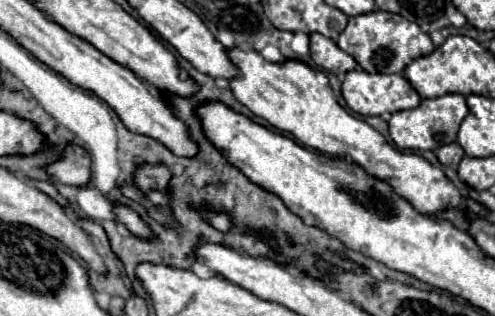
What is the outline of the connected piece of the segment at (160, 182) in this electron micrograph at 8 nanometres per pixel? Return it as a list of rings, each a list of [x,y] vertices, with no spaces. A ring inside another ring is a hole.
[[[144,165],[144,167],[138,167],[136,177],[134,177],[136,185],[142,191],[148,191],[148,189],[164,191],[166,185],[168,185],[168,179],[170,179],[170,169],[164,167],[164,165]]]

